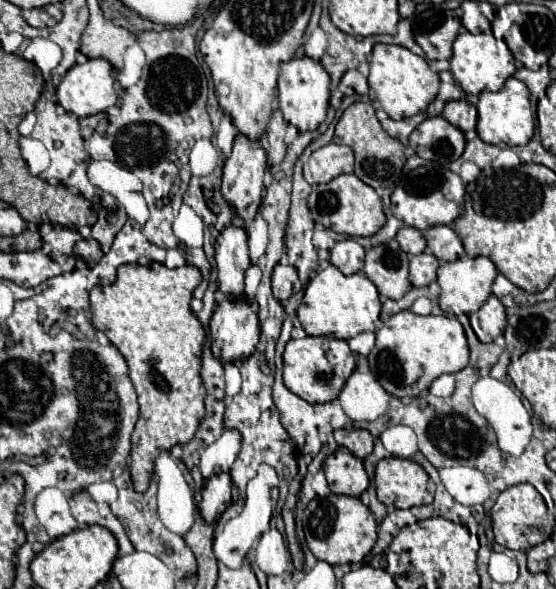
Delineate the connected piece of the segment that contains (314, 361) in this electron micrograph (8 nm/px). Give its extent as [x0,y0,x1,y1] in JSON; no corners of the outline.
[284,337,356,403]

